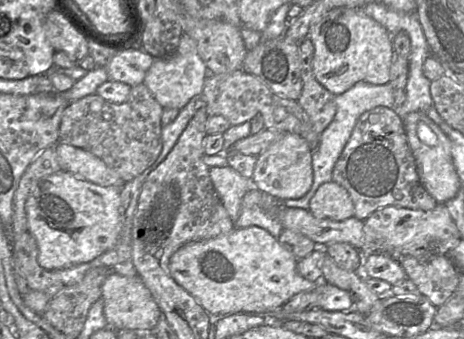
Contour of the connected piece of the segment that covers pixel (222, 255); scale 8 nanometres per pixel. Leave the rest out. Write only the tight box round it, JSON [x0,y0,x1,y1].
[169,227,354,318]

